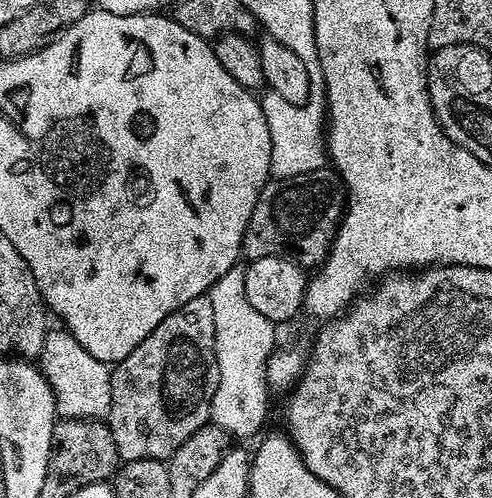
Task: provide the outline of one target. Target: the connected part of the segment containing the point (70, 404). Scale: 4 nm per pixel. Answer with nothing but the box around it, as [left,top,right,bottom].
[39,327,113,420]

